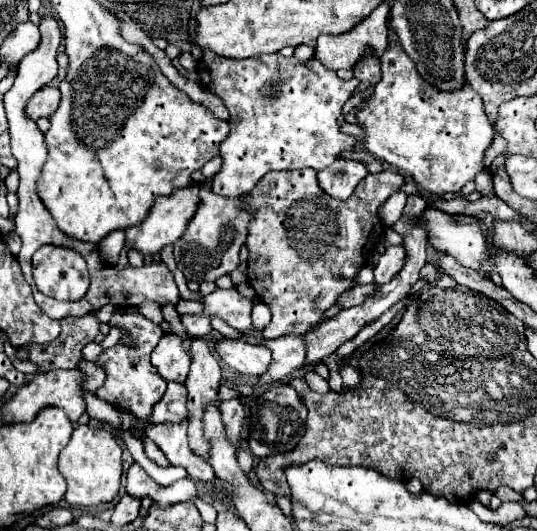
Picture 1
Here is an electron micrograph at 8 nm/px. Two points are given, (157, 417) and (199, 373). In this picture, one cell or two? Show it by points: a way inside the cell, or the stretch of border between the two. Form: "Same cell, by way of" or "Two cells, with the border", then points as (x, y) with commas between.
Two cells, with the border (185, 385), (186, 389), (188, 390), (187, 406), (189, 409), (189, 415), (187, 420)

